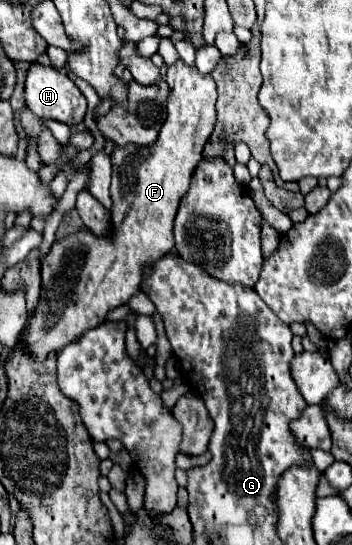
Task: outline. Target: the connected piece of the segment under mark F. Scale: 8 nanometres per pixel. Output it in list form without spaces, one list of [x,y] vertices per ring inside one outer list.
[[[181,59],[167,69],[165,77],[169,85],[167,99],[167,119],[155,141],[147,149],[135,149],[135,145],[115,147],[111,155],[113,181],[111,181],[111,233],[97,237],[93,233],[77,231],[69,233],[63,239],[51,245],[51,251],[41,259],[41,297],[37,309],[25,323],[25,329],[19,337],[21,349],[33,357],[33,361],[43,363],[51,353],[59,353],[67,343],[79,341],[85,331],[95,329],[105,321],[105,315],[125,305],[135,293],[139,293],[139,283],[143,269],[165,253],[173,249],[173,219],[179,207],[181,197],[189,189],[191,173],[203,157],[203,145],[209,141],[215,127],[215,101],[217,89],[211,75],[201,75],[197,69],[187,67]]]

